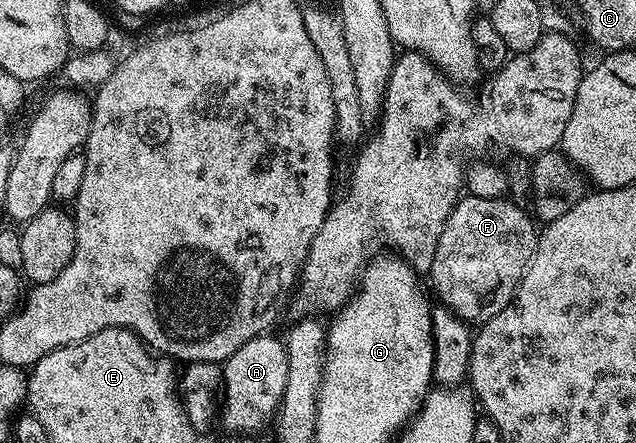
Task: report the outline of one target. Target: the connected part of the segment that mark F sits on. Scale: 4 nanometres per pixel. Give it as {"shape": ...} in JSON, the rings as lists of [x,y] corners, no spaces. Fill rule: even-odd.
{"shape":[[[465,195],[445,220],[427,277],[433,280],[434,291],[445,300],[442,302],[463,321],[487,322],[512,303],[537,250],[539,229],[525,212],[509,199]]]}

